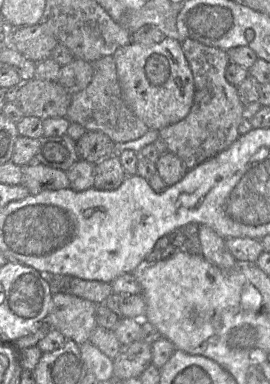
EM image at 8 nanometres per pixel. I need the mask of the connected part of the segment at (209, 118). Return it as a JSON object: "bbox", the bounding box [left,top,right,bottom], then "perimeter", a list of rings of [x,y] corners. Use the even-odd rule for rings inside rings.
{"bbox":[159,39,245,170],"perimeter":[[[191,39],[182,42],[182,49],[194,77],[193,104],[184,119],[159,130],[159,136],[167,144],[169,152],[179,157],[190,170],[237,140],[245,106],[239,99],[237,87],[225,77],[230,63],[227,51]]]}

